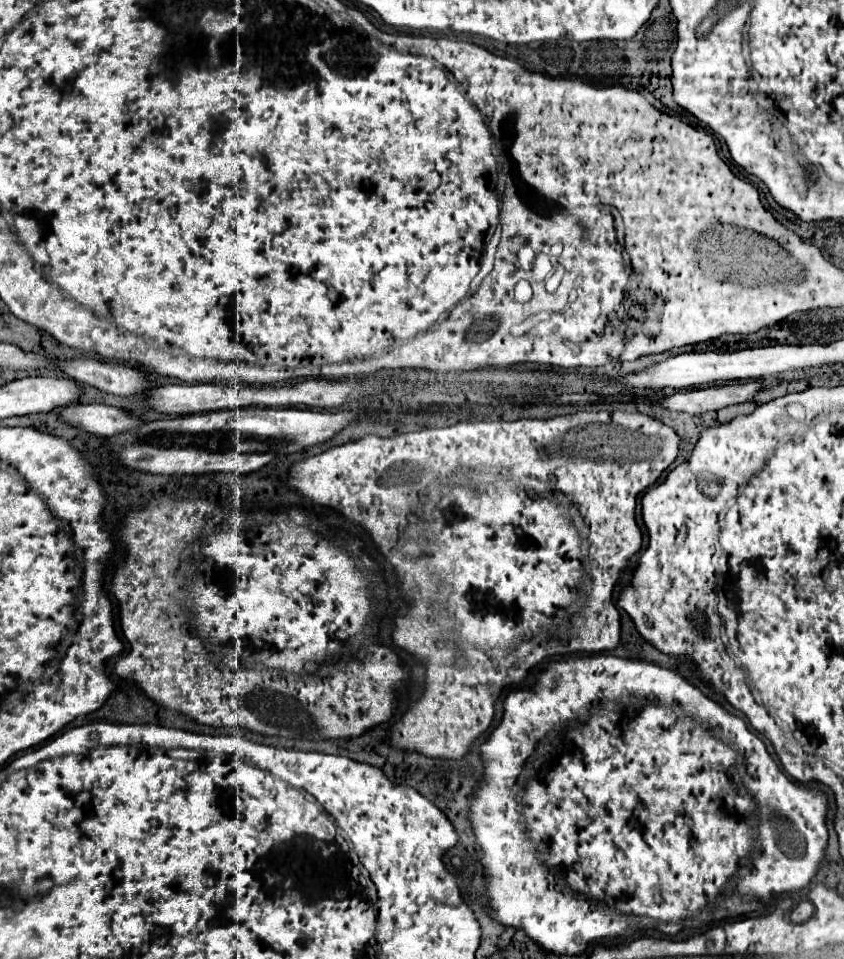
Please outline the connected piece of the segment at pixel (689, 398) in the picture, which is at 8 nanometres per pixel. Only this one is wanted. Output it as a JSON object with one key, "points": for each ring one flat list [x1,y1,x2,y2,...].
{"points":[[727,384,727,386,715,386,715,388,697,388,679,392,673,396,665,396,661,400,661,406,669,410,689,412,689,414,701,414,709,410,719,410,731,404,741,404,745,400,751,400,753,394,759,390,759,384]]}

